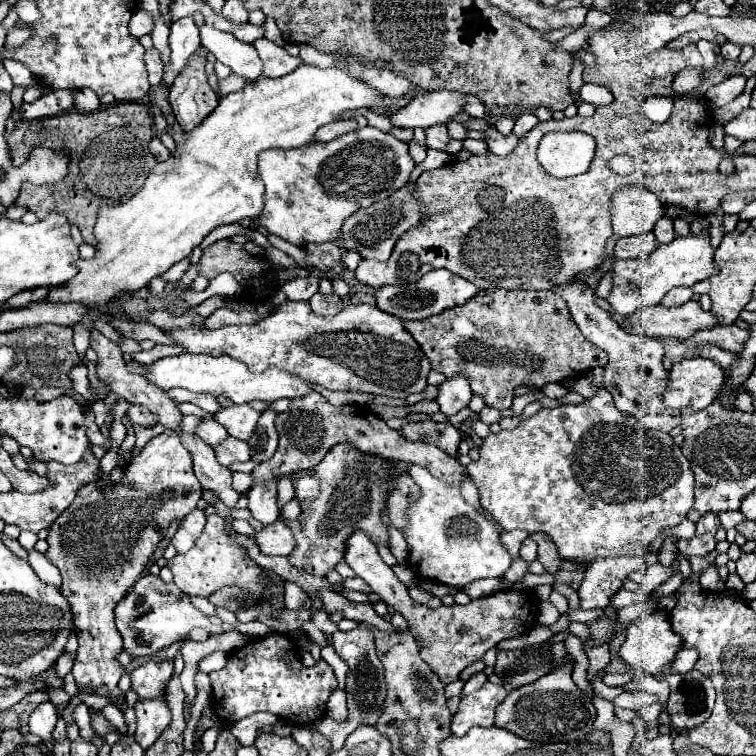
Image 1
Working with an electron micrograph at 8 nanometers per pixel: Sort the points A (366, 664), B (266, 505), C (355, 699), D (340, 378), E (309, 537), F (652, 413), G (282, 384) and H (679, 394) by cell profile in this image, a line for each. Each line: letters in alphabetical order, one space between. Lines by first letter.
A C
B
D
E
F
G
H

